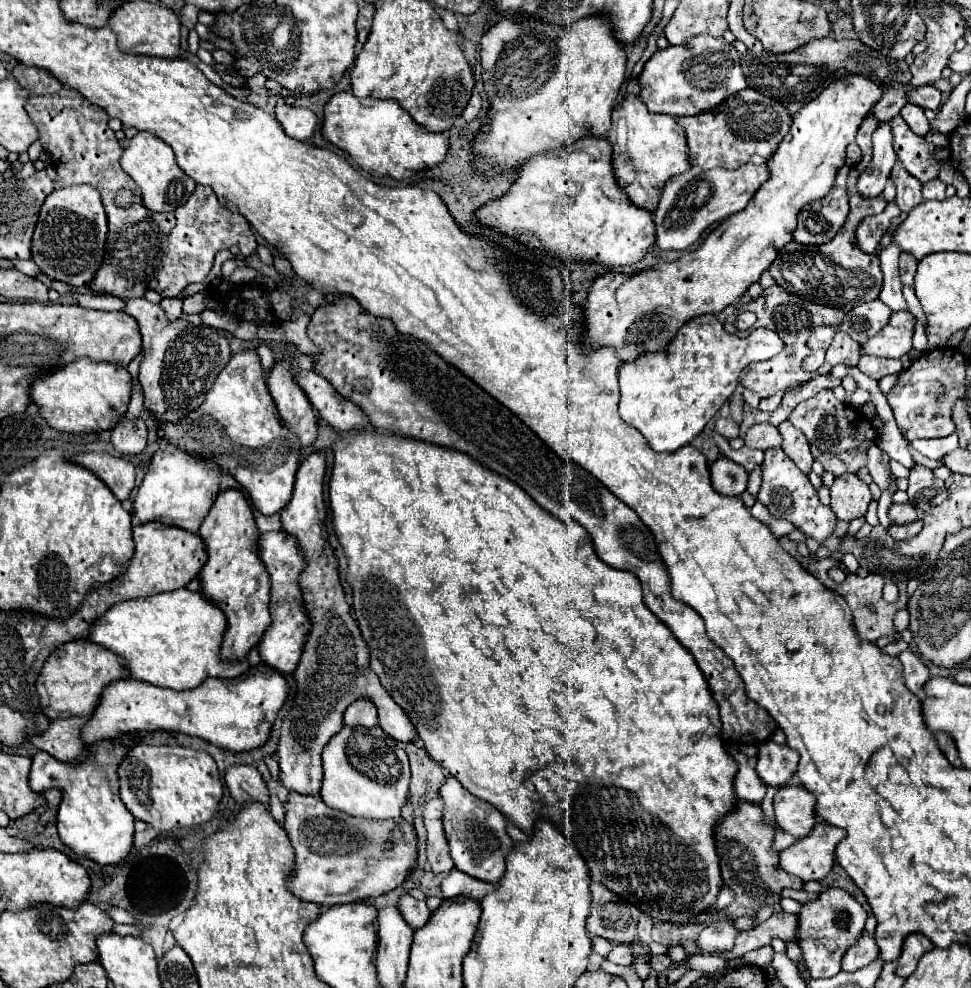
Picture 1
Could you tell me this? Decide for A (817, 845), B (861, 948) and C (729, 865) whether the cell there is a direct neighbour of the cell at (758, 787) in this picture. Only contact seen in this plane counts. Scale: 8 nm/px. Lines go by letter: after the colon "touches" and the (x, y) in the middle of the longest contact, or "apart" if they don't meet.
A: apart
B: apart
C: touches (748, 802)

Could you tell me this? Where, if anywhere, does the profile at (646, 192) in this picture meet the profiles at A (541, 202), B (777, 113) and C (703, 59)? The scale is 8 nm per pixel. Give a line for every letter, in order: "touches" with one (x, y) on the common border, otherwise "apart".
A: touches (617, 182)
B: touches (685, 140)
C: touches (654, 112)

